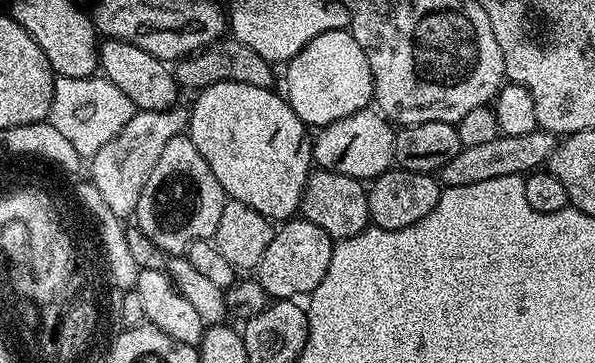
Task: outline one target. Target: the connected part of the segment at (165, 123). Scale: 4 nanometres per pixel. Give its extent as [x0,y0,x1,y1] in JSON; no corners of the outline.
[89,105,189,220]

